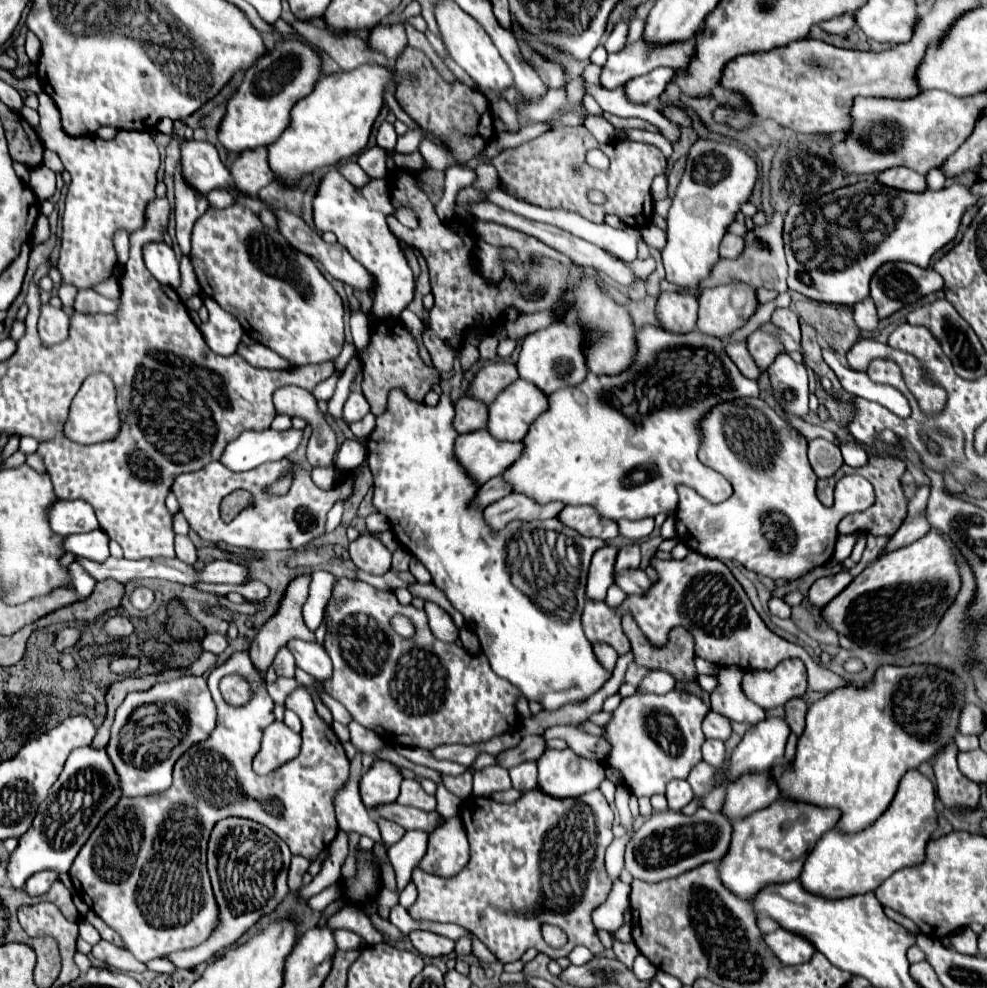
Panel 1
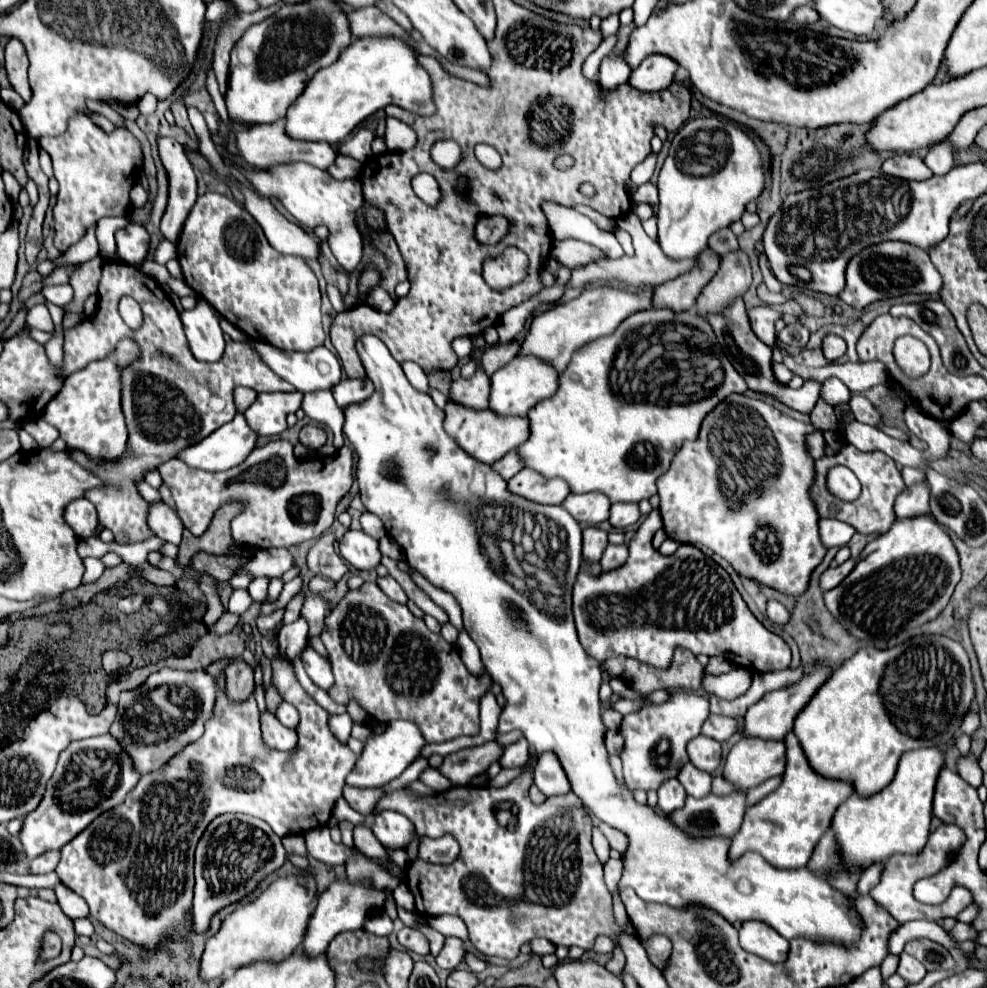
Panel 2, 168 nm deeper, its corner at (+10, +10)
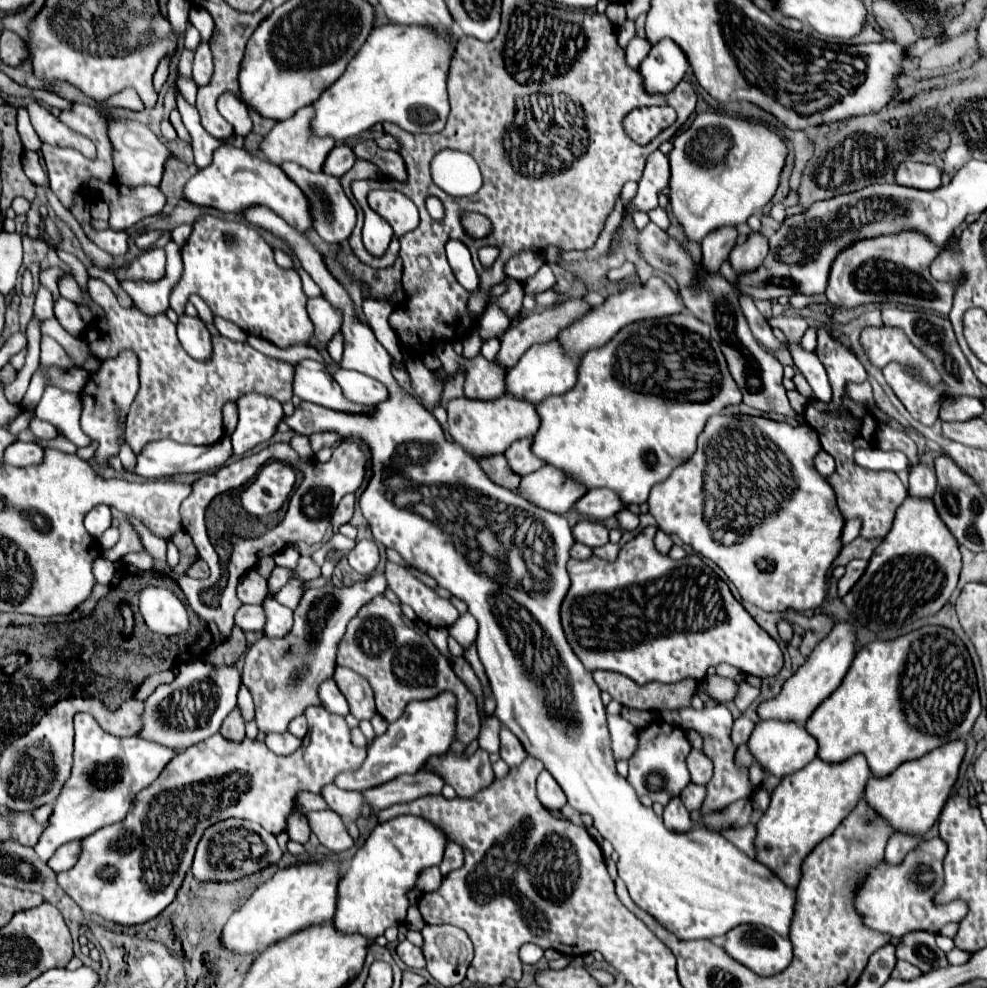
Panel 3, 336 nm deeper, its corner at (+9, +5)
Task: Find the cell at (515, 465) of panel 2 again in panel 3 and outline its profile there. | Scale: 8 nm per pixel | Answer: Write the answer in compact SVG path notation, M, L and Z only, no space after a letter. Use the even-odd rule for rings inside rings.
M532 437L514 441L514 443L506 449L506 457L508 457L508 461L510 461L510 467L512 467L516 473L522 473L522 475L534 473L534 471L538 471L540 467L544 467L544 461L538 459L538 457L532 453Z

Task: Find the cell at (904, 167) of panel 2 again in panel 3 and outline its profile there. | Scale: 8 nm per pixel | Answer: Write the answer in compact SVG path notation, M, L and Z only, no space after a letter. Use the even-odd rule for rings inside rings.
M904 161L896 171L896 183L914 187L914 189L926 189L926 191L938 189L940 179L942 179L942 169L926 163Z

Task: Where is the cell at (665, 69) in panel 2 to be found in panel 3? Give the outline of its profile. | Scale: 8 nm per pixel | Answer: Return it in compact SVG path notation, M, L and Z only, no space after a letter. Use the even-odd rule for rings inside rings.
M662 39L640 63L640 73L648 93L668 93L682 81L688 67L686 53L672 39Z

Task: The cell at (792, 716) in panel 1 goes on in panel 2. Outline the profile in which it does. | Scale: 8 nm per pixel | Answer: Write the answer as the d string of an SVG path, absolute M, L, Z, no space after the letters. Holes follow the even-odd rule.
M793 732L783 738L783 744L787 754L783 782L761 802L747 806L743 824L731 838L729 860L741 858L745 852L757 852L775 868L791 870L807 866L815 844L829 828L829 820L833 818L837 804L843 804L853 794L853 788L847 782L827 780L811 770Z

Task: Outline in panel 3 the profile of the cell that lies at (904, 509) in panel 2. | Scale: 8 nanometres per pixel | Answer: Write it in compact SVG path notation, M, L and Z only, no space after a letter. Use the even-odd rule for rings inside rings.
M918 463L910 469L910 489L912 497L932 497L936 489L936 475L926 465Z

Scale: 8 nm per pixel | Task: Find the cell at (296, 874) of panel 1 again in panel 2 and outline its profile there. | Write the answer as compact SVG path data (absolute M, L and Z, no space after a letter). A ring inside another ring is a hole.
M287 836L287 838L283 838L283 846L285 846L287 854L307 856L307 848L305 848L305 838L303 836Z

